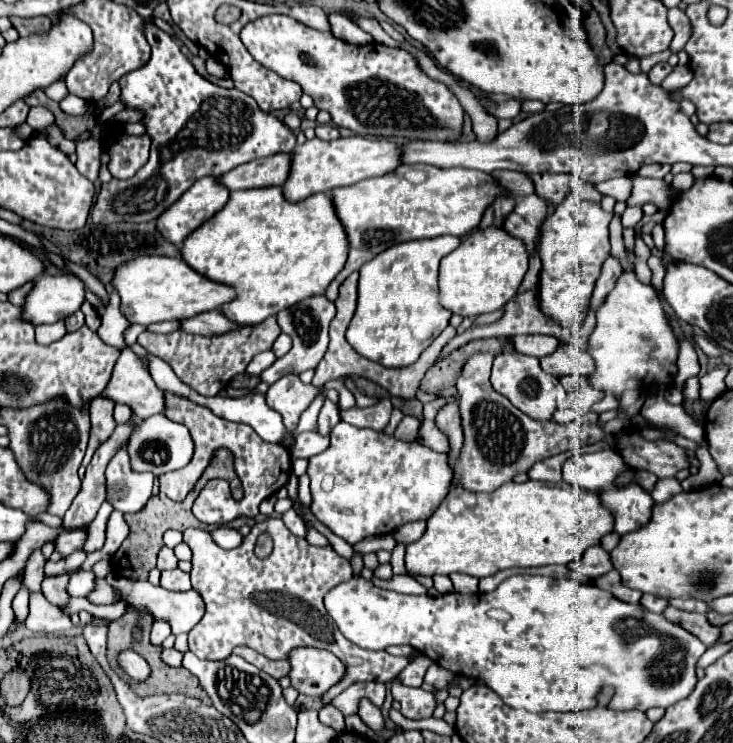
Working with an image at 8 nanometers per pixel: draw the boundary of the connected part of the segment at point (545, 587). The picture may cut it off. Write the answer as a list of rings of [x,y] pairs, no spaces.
[[[512,575],[510,579],[502,581],[498,585],[498,589],[494,589],[492,593],[472,593],[472,595],[446,593],[446,595],[438,595],[438,597],[402,595],[402,593],[396,593],[396,591],[380,589],[380,587],[372,585],[370,581],[366,581],[364,577],[352,577],[350,581],[340,583],[338,587],[334,587],[326,593],[324,607],[326,607],[328,615],[334,619],[334,623],[338,625],[340,633],[346,639],[350,639],[352,643],[356,643],[358,647],[378,651],[378,649],[386,649],[388,645],[404,645],[406,643],[406,645],[414,647],[416,651],[420,651],[422,655],[430,657],[440,667],[444,667],[444,669],[454,667],[454,669],[448,669],[448,671],[452,671],[456,675],[462,675],[462,677],[482,681],[486,687],[496,691],[506,705],[510,705],[514,709],[522,707],[522,709],[532,711],[532,713],[540,713],[540,711],[566,713],[566,711],[584,711],[584,709],[596,707],[596,695],[598,695],[602,685],[612,685],[616,689],[612,701],[610,701],[610,709],[616,709],[616,711],[628,711],[628,709],[646,711],[650,707],[670,707],[670,705],[678,703],[680,699],[684,699],[692,693],[692,689],[698,681],[696,679],[696,661],[706,651],[706,645],[698,637],[690,635],[686,629],[678,627],[676,623],[670,623],[664,615],[646,611],[642,605],[624,603],[624,601],[616,599],[614,595],[610,595],[608,591],[598,589],[592,583],[576,583],[572,579],[552,579],[552,577],[540,577],[540,575]]]

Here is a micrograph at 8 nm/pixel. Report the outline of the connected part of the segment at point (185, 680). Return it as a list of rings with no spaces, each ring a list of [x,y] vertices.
[[[148,623],[144,625],[144,637],[142,643],[138,643],[138,653],[142,653],[148,663],[150,663],[150,677],[146,681],[126,681],[130,683],[130,687],[140,695],[158,695],[158,693],[182,693],[186,697],[196,697],[200,699],[204,705],[210,705],[210,697],[206,695],[206,691],[200,687],[198,677],[192,675],[190,671],[186,671],[184,667],[168,667],[162,659],[162,645],[152,645],[150,643],[150,629]]]

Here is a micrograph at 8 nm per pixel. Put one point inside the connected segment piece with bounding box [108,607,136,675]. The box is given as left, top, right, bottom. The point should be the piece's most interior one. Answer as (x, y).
(120, 630)

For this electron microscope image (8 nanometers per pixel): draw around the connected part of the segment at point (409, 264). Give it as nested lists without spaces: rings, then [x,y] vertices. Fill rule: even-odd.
[[[450,235],[406,241],[362,265],[358,271],[358,307],[346,331],[348,343],[362,357],[384,367],[412,365],[436,335],[448,327],[452,313],[438,303],[438,265],[460,243],[460,237]]]

